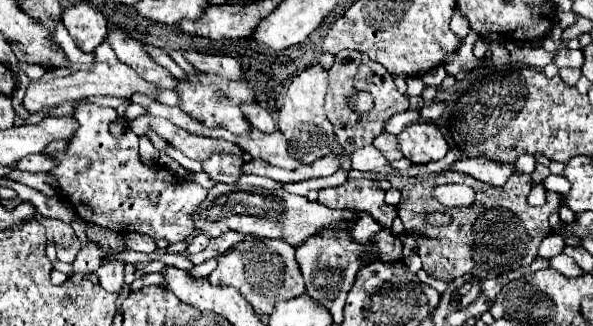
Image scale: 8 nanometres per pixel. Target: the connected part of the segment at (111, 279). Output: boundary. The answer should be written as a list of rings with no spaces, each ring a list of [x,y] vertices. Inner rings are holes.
[[[112,262],[112,264],[100,266],[100,270],[96,270],[96,276],[98,276],[104,290],[118,294],[122,284],[124,284],[124,264]]]

